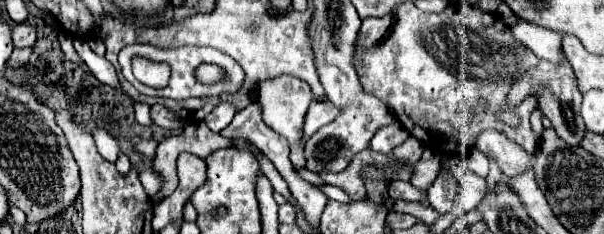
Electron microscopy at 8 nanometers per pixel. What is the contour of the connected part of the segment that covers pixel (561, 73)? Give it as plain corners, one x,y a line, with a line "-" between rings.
541,60
539,66
531,68
523,76
523,80
519,80
511,88
507,104
519,104
529,94
539,100
539,106
541,106
543,114
551,120
557,136
563,138
567,144
581,146
581,140
583,140
587,128
585,128
585,122
581,120
581,114
579,114
579,108
581,108
581,92
577,90
577,80
575,80
575,74
571,70
571,64
569,62
563,62
561,66
553,66
547,60

